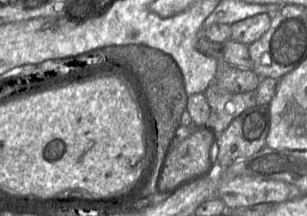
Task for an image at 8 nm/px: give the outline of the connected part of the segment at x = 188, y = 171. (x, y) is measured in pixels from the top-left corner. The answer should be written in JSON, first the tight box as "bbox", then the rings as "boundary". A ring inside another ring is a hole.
{"bbox":[159,126,214,193],"boundary":[[[191,126],[189,134],[168,156],[162,170],[159,188],[171,193],[185,183],[205,175],[213,161],[214,141],[203,127]]]}

